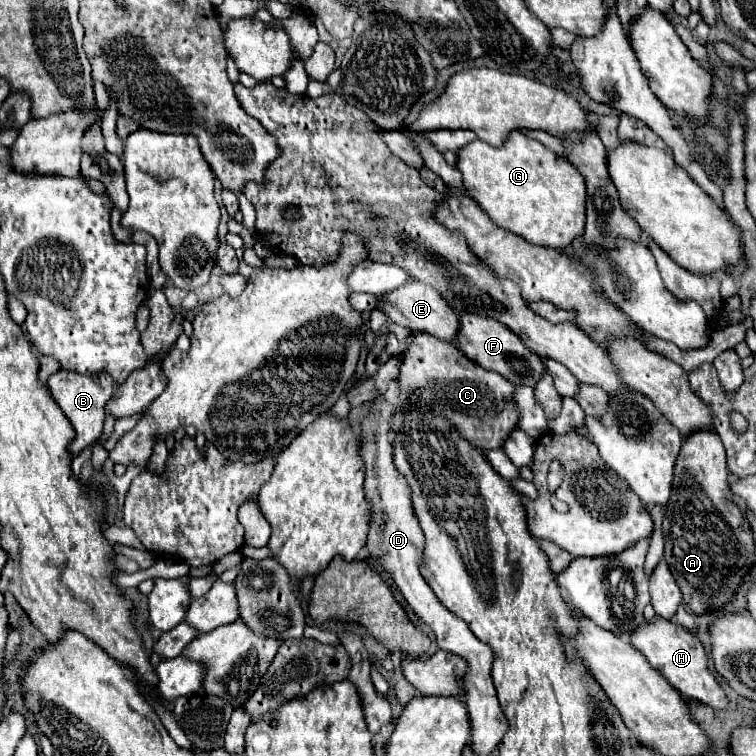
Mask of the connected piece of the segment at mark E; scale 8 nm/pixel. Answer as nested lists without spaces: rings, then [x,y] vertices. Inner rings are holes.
[[[410,280],[408,286],[402,286],[390,294],[386,294],[382,298],[382,302],[378,304],[378,308],[384,310],[392,322],[396,322],[400,326],[408,326],[414,332],[426,332],[426,334],[436,336],[438,340],[446,340],[446,342],[454,342],[458,328],[460,328],[458,314],[442,298],[442,294],[438,290],[434,290],[432,286],[426,286],[418,280]]]

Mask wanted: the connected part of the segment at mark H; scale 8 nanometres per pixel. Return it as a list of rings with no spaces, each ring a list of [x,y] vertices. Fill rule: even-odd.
[[[654,618],[652,624],[642,624],[640,628],[636,628],[632,632],[632,644],[686,698],[708,704],[716,710],[722,710],[728,706],[728,696],[726,696],[724,688],[720,686],[720,682],[716,680],[716,676],[710,672],[708,654],[694,632],[686,630],[684,626],[680,626],[676,622],[666,622],[664,618]]]

